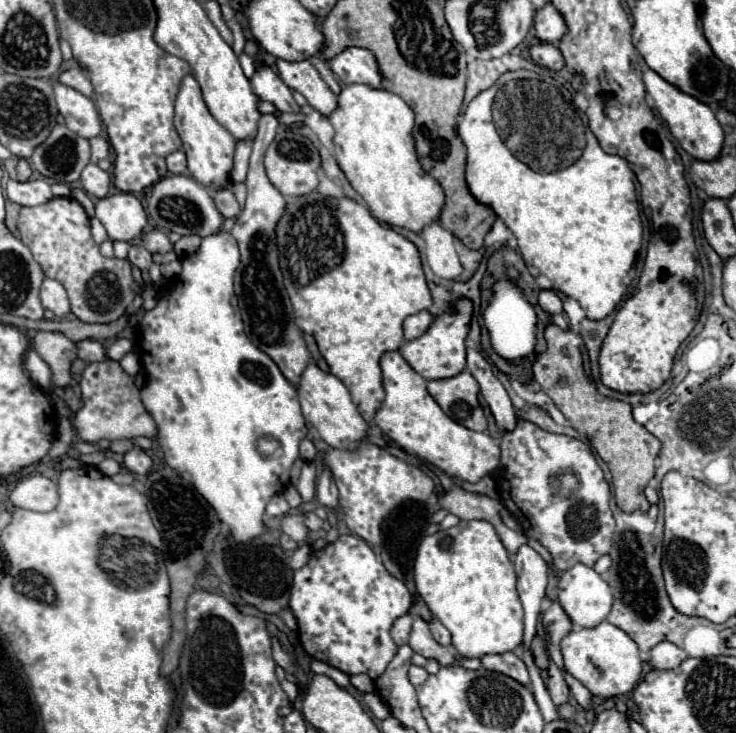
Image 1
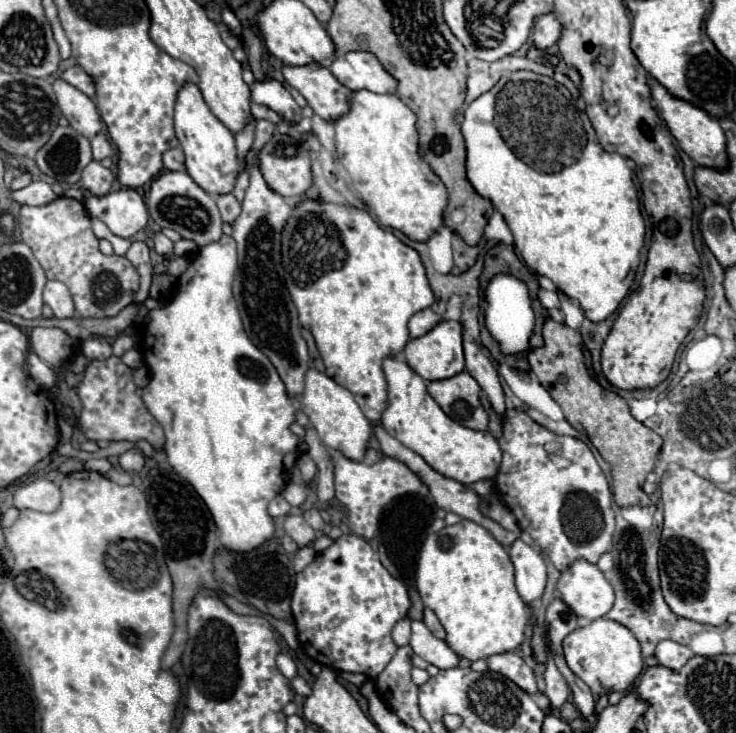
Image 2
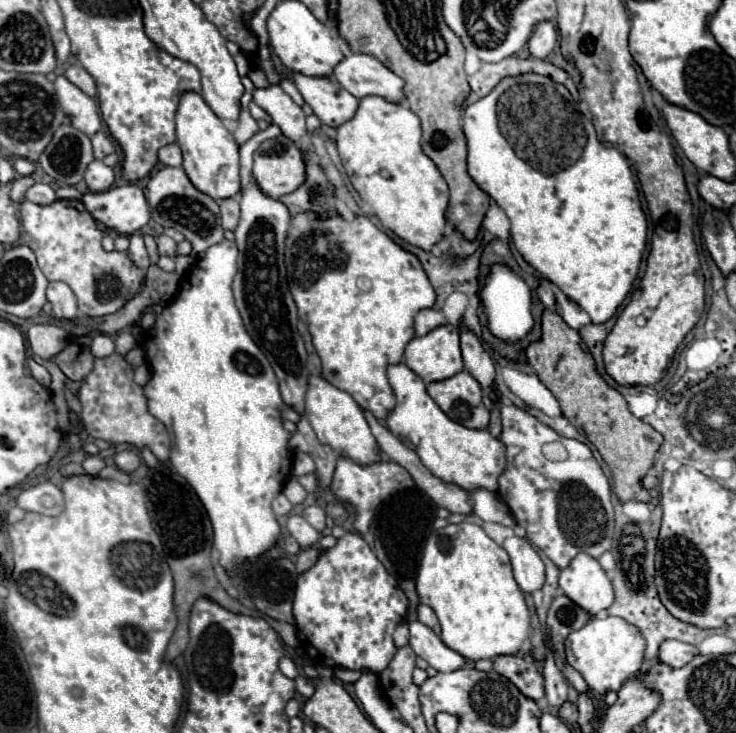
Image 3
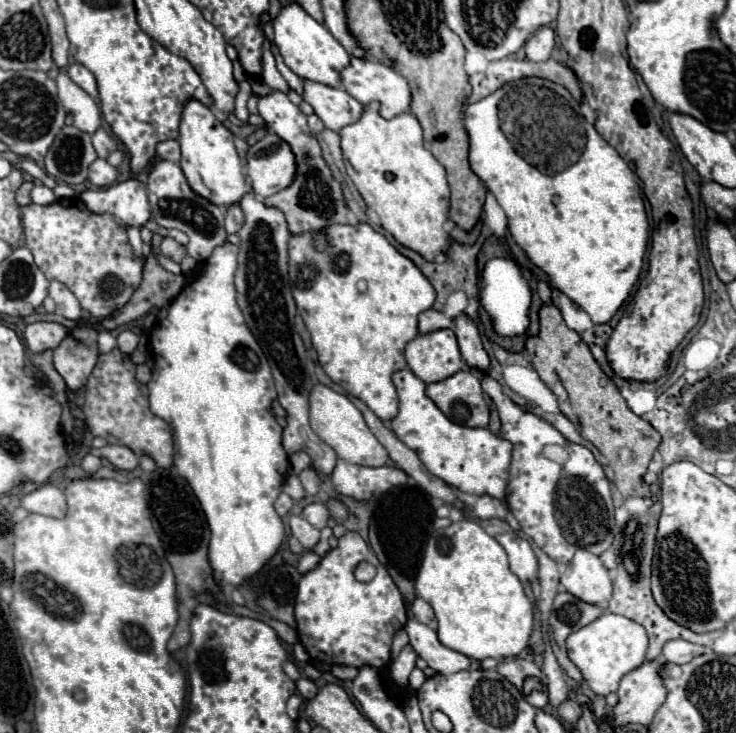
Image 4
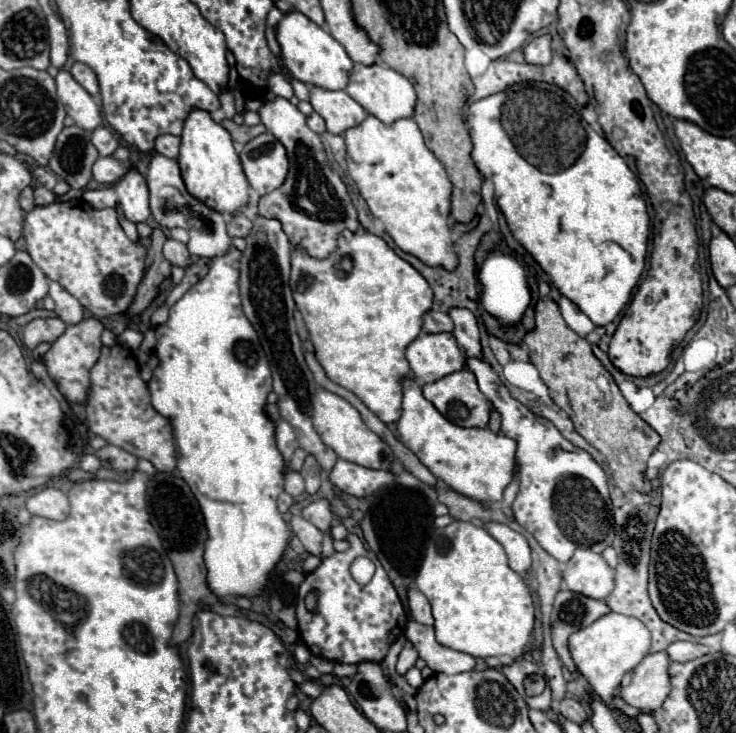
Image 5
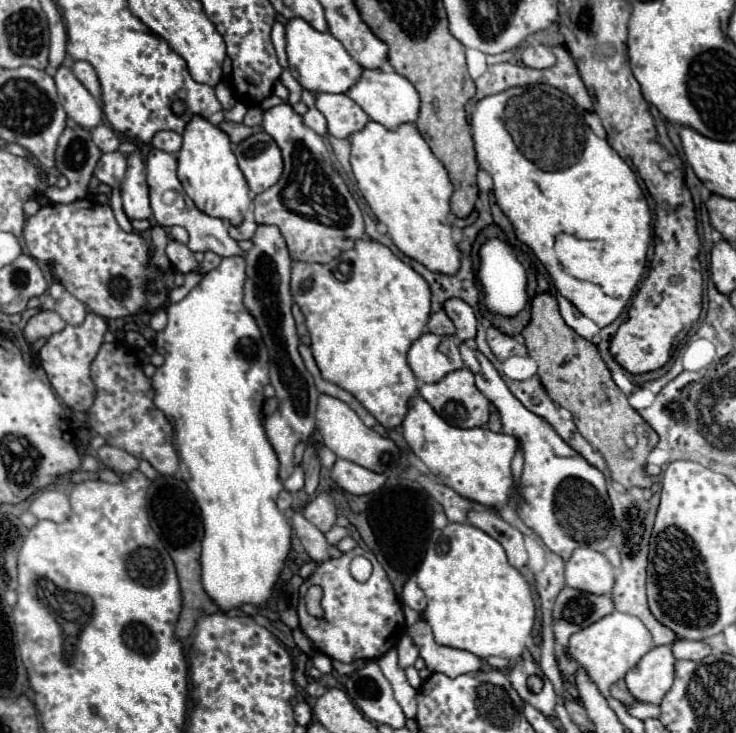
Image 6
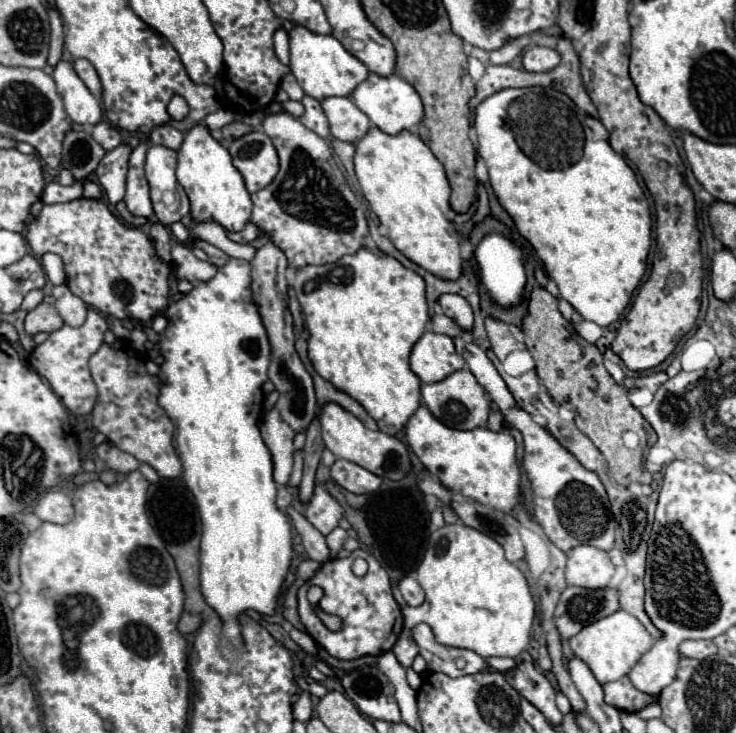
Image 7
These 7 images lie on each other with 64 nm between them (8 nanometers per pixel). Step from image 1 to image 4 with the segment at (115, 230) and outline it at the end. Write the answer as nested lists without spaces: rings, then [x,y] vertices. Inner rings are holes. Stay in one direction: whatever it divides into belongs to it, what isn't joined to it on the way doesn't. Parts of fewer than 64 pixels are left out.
[[[128,178],[108,188],[86,190],[80,194],[80,198],[88,206],[88,210],[96,214],[110,212],[124,226],[140,228],[150,218],[146,186],[136,178]]]

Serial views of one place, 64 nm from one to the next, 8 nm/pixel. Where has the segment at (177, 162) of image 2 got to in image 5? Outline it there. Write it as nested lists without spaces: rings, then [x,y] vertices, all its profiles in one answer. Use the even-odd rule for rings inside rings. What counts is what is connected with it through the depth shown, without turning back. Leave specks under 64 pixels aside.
[[[158,136],[156,138],[156,152],[158,154],[164,154],[168,158],[178,158],[178,148],[180,148],[180,138],[178,136]]]

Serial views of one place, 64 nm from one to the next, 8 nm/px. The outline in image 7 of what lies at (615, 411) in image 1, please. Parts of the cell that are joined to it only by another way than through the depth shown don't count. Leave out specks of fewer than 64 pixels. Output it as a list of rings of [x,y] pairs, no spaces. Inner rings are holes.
[[[534,288],[528,300],[528,314],[522,320],[524,330],[524,344],[530,350],[534,362],[536,362],[536,374],[544,382],[550,396],[574,412],[576,426],[594,442],[594,446],[606,456],[612,476],[618,484],[628,486],[630,482],[650,484],[652,474],[646,470],[646,456],[648,450],[656,442],[656,432],[652,426],[644,420],[644,416],[630,404],[628,390],[624,390],[620,384],[614,382],[614,378],[606,372],[602,364],[600,350],[586,342],[574,326],[560,314],[558,310],[558,298],[554,298],[544,288]],[[604,394],[610,398],[604,402]],[[626,430],[632,430],[640,436],[638,448],[630,450],[622,442],[622,434]]]

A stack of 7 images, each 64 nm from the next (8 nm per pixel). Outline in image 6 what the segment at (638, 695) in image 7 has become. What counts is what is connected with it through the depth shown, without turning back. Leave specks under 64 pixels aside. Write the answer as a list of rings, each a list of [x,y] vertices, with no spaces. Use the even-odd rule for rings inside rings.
[[[618,680],[616,684],[612,684],[610,694],[612,694],[614,698],[618,698],[622,704],[636,704],[636,702],[638,702],[638,700],[628,692],[628,688],[626,688],[624,680]]]

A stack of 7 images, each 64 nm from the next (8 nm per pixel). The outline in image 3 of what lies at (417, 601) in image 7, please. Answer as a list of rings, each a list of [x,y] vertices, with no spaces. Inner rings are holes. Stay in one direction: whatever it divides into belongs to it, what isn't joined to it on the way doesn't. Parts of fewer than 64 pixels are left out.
[[[418,604],[418,620],[422,624],[426,624],[428,628],[432,628],[436,634],[440,634],[440,624],[438,624],[438,618],[434,614],[434,610],[426,604]]]

